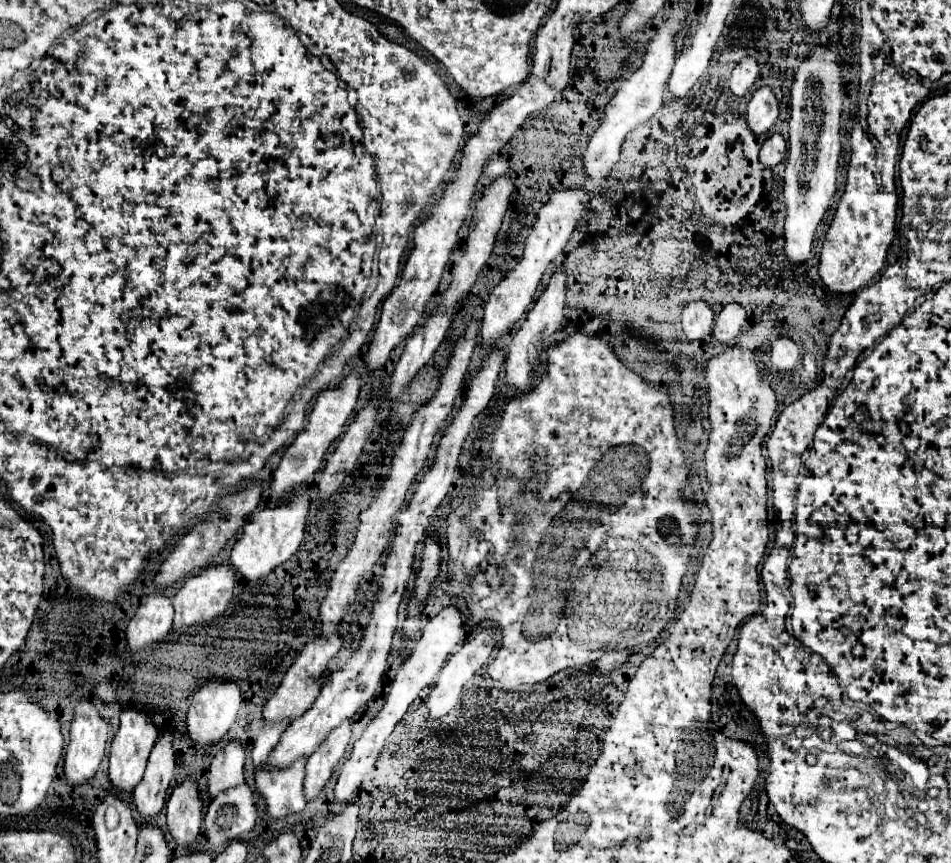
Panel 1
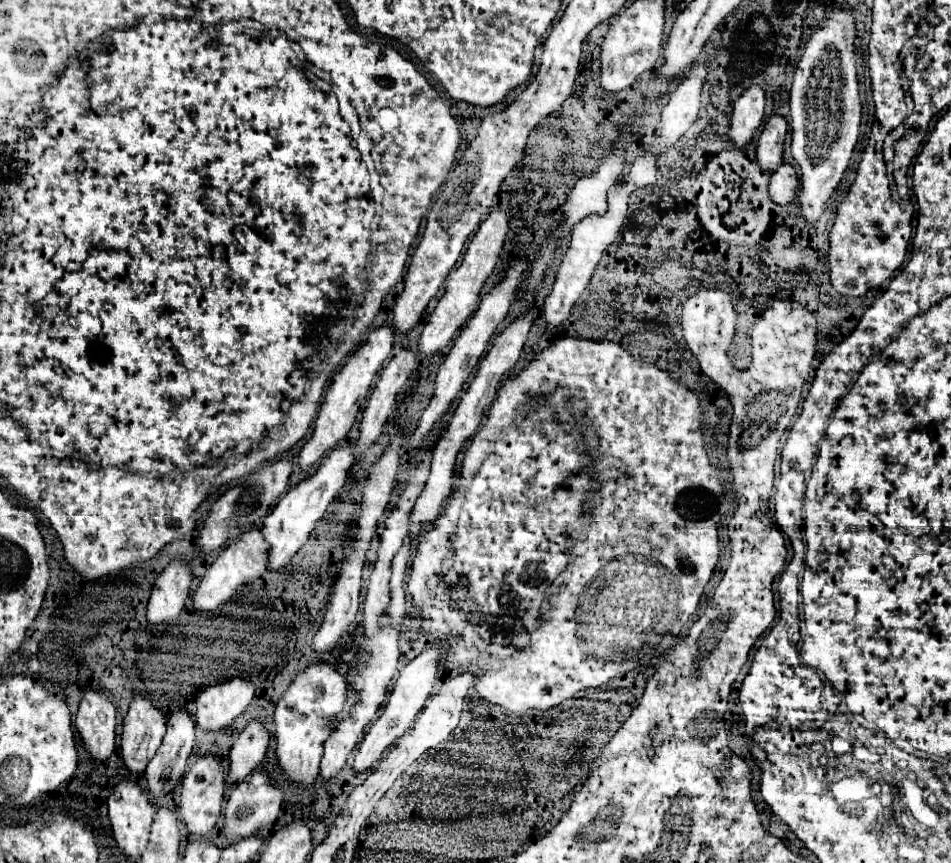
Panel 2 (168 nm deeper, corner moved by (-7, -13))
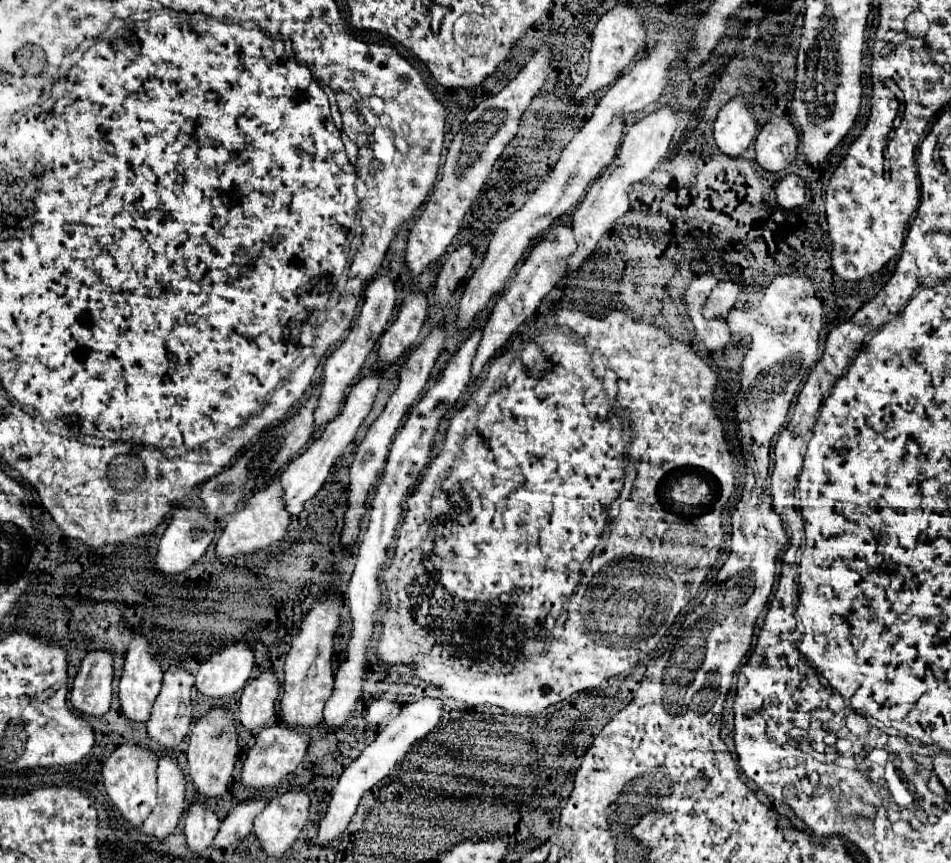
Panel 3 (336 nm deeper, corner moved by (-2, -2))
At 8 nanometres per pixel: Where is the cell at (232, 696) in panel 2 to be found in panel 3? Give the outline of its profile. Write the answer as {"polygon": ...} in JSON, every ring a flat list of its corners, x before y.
{"polygon":[[229,643,199,665,197,689,213,699,235,695,245,687,253,665,253,647,249,643]]}

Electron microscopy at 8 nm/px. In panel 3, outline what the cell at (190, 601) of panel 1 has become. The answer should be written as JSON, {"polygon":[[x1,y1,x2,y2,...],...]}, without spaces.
{"polygon":[[279,479,269,483,267,487,259,489,253,497,247,499,247,507,233,513,231,519,227,521,219,541,217,541,217,555,219,557,233,557,233,555,245,555,259,551,261,547,267,547,275,541,281,541,287,533,289,527,289,513,285,511,285,501,283,501,283,487]]}

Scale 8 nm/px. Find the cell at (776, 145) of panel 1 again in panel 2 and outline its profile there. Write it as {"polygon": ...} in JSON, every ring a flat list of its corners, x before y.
{"polygon":[[780,164,778,170,770,174,770,198,776,204,790,204,798,190,798,174,790,164]]}

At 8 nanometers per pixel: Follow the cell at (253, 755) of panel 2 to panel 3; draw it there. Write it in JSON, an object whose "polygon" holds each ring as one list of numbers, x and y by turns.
{"polygon":[[271,669,249,679,239,699,239,719,245,729,253,731,273,721,277,693,279,693,279,679]]}

